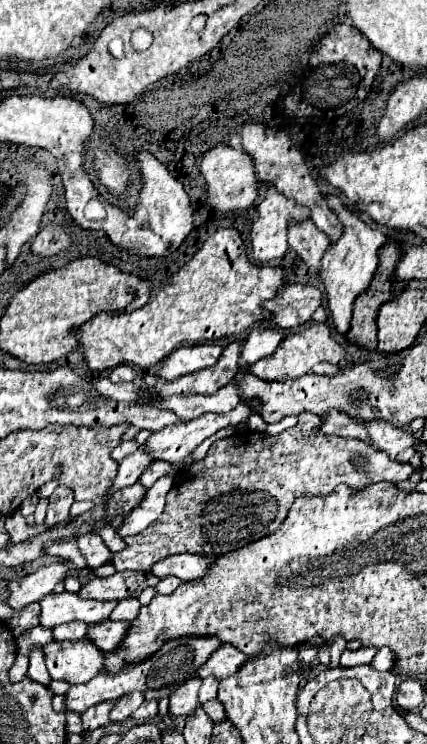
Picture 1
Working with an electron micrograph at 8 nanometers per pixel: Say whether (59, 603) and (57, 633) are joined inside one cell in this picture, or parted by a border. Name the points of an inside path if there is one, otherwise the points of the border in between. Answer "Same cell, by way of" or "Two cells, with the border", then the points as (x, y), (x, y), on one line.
Two cells, with the border (51, 629), (54, 629), (56, 626), (75, 621), (80, 621), (88, 625)

